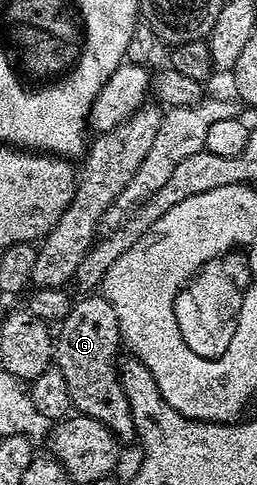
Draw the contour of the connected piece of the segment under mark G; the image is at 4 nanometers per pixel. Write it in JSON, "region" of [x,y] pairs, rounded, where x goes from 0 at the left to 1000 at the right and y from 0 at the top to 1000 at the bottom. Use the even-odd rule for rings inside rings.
{"region":[[[354,602],[276,629],[265,652],[222,674],[210,746],[249,775],[249,792],[265,792],[284,843],[307,854],[339,854],[358,866],[389,866],[389,874],[420,880],[447,903],[486,907],[518,905],[525,893],[514,841],[459,781],[459,713],[467,722],[451,643],[436,643],[436,627],[420,627],[393,604]]]}

